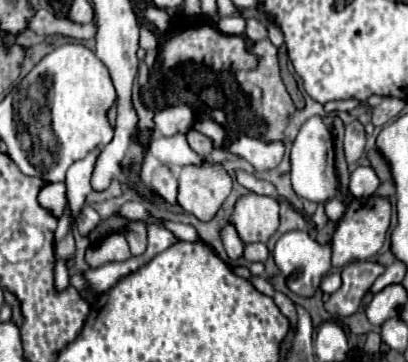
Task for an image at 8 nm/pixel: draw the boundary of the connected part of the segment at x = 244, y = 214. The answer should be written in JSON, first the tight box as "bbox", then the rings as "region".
{"bbox":[231,193,279,243],"region":[[[249,193],[235,203],[231,223],[237,227],[243,243],[267,243],[279,227],[279,203],[273,197]]]}

